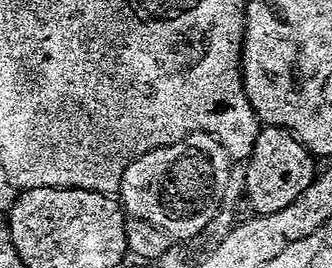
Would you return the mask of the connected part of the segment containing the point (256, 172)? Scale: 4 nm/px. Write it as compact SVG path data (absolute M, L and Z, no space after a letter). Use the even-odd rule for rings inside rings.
M272 126L262 127L255 138L255 146L251 150L249 159L244 161L246 166L246 186L244 195L255 206L258 216L275 214L283 210L283 206L291 206L307 186L311 186L315 175L315 157L306 148L302 140L298 140L293 133L285 128Z

